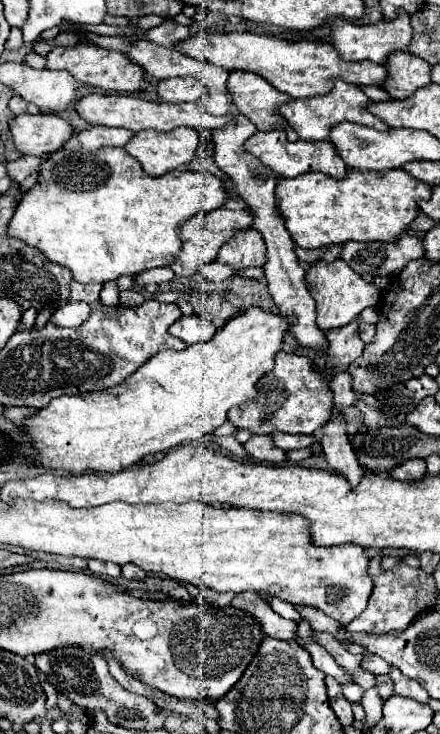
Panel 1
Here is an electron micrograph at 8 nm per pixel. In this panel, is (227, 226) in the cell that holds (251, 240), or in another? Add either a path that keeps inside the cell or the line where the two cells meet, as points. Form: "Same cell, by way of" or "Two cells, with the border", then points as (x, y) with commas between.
Two cells, with the border (216, 259), (219, 250), (229, 240), (232, 240), (240, 231), (253, 229)

